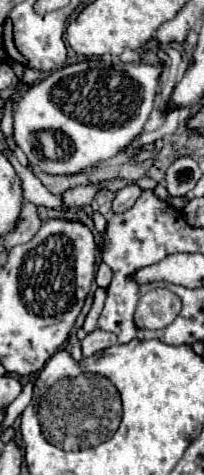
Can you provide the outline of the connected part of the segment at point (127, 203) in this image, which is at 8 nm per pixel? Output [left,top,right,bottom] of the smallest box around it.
[112,183,142,213]

